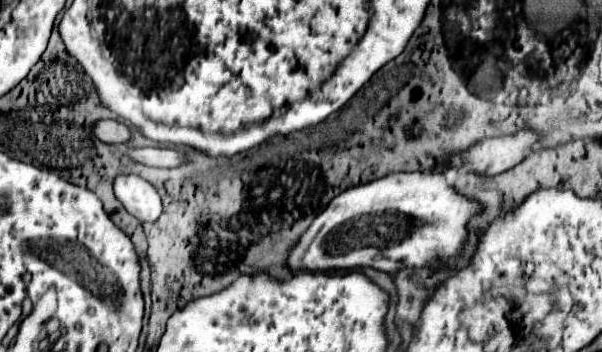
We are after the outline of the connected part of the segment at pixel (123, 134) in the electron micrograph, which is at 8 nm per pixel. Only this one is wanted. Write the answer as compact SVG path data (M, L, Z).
M98 120L94 124L94 136L106 144L120 144L130 138L130 130L118 120Z

